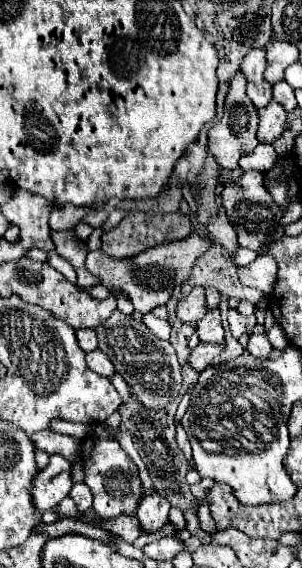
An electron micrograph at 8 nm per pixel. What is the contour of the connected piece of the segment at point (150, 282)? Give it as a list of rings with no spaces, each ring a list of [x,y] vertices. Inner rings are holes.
[[[190,235],[180,241],[164,241],[156,247],[150,247],[134,257],[116,259],[106,255],[104,251],[90,251],[87,257],[87,268],[104,287],[124,291],[134,309],[140,313],[150,313],[156,305],[166,305],[166,301],[172,297],[172,291],[176,285],[184,283],[190,277],[194,259],[206,251],[206,243],[198,235]]]

